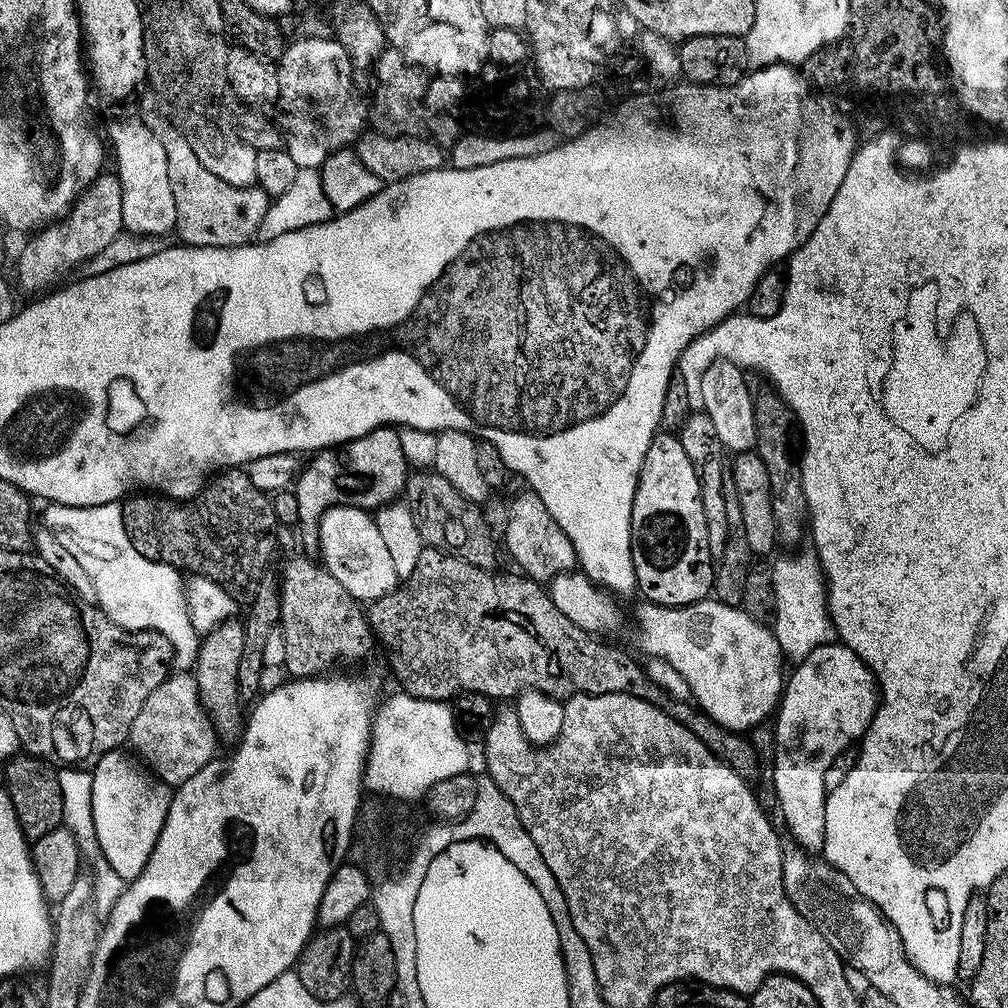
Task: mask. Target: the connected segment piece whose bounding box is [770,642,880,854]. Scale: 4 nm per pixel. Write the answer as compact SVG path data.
M829 642L820 647L816 647L807 655L806 659L799 661L795 665L796 670L789 673L785 681L784 691L781 695L781 701L774 713L774 757L776 756L776 765L772 768L772 777L770 783L776 790L776 804L780 812L784 815L784 824L788 827L788 832L793 836L795 843L803 848L809 854L816 854L823 849L824 835L826 834L826 802L828 801L828 793L830 791L830 780L827 780L828 771L832 768L832 763L835 762L836 756L840 756L848 747L855 745L857 741L863 737L868 730L868 724L872 720L872 715L875 714L879 707L880 691L878 687L877 676L863 663L860 656L856 652L846 647L839 642Z

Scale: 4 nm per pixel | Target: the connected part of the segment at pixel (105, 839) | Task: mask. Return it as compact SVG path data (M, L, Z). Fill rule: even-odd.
M119 749L104 752L93 763L91 809L94 812L95 836L103 856L114 872L128 882L142 872L153 852L169 812L173 791L137 759L123 752Z

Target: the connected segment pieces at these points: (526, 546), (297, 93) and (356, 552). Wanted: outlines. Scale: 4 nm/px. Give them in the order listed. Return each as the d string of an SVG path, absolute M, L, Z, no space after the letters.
M524 490L513 495L510 502L512 505L508 508L508 521L504 524L502 544L503 547L504 544L508 547L509 554L516 559L516 564L520 567L517 569L531 580L541 582L551 582L554 577L564 572L573 571L578 564L574 546L558 526L558 522L550 518L550 510L546 510L542 498L538 498L534 491Z
M316 37L293 39L285 47L278 61L280 69L280 99L284 104L282 132L286 137L286 147L294 166L321 169L326 158L338 150L355 145L370 124L370 104L364 101L360 88L356 85L357 69L350 54L334 38Z
M338 505L326 508L320 520L320 549L318 553L325 568L339 584L346 589L346 594L361 602L371 602L384 596L386 592L394 592L398 587L398 579L394 570L393 559L390 558L389 548L385 545L378 532L376 522L371 511L350 505Z

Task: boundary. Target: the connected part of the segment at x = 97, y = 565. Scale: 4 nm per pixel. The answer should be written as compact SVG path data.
M113 502L79 508L48 504L45 509L43 527L49 528L54 538L78 558L82 570L86 570L94 584L95 603L99 608L130 632L157 632L164 636L172 647L172 664L180 670L191 669L196 663L202 636L192 629L181 573L134 550L122 522L121 505Z

